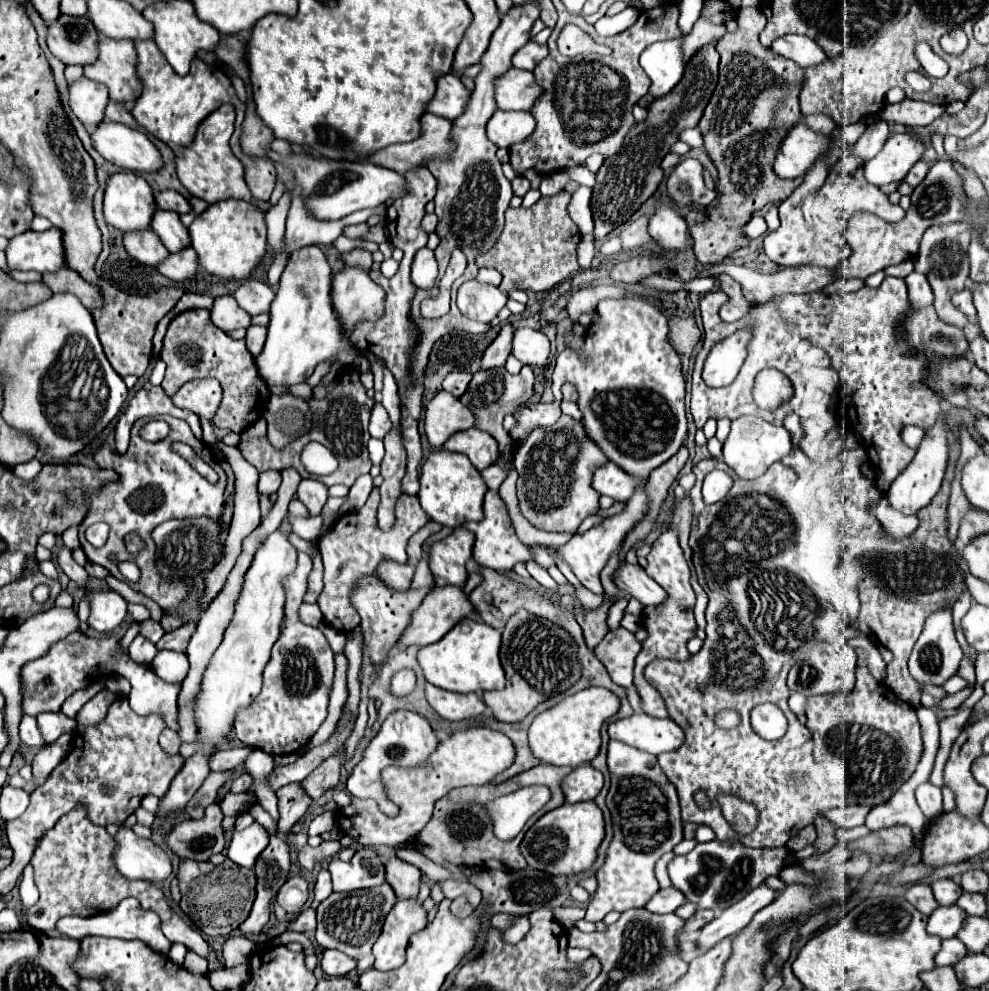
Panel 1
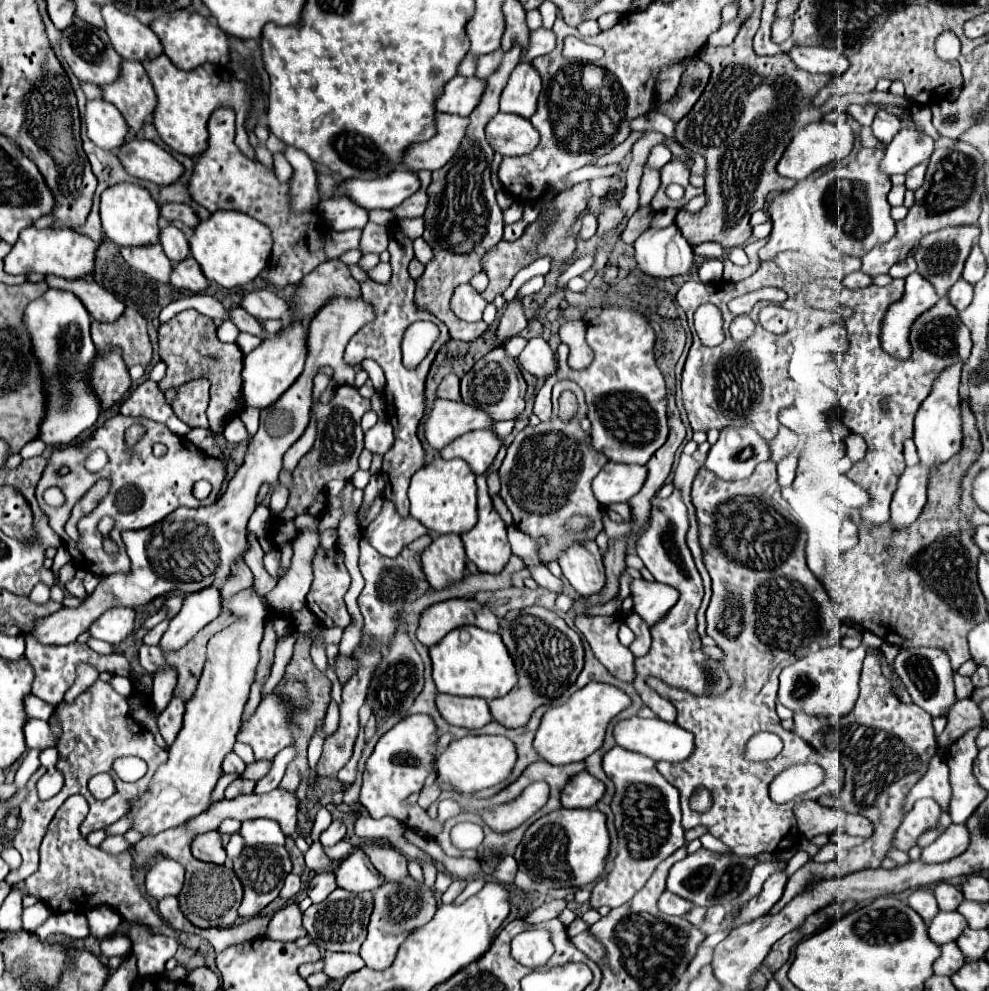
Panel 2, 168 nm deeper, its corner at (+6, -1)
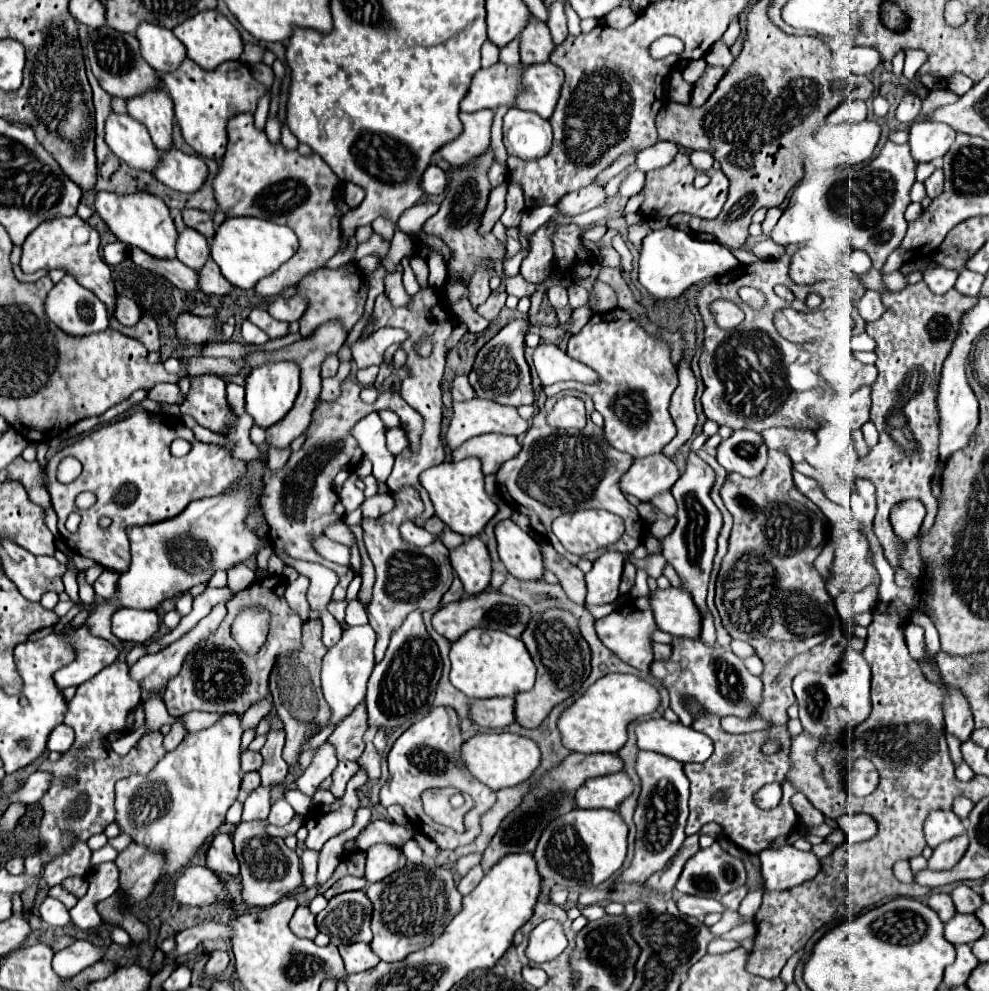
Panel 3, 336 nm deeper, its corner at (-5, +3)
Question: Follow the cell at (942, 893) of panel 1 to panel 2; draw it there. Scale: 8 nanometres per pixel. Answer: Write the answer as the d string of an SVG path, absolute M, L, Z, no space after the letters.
M941 882L941 884L935 886L935 898L937 898L937 904L939 904L941 910L953 912L963 902L963 892L957 886L953 886L953 884Z

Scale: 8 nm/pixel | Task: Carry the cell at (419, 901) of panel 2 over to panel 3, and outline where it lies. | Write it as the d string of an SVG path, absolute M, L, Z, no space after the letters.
M404 866L382 882L368 884L366 894L374 904L374 940L370 946L372 952L384 962L400 962L404 956L430 944L442 932L444 924L448 924L448 920L460 912L462 906L462 894L456 890L452 872L442 866Z

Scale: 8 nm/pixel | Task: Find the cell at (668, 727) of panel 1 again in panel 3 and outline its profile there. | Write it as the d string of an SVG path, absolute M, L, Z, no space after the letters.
M650 718L636 726L636 738L640 750L652 750L666 754L682 764L704 762L712 754L712 740L680 722L668 722L664 718Z

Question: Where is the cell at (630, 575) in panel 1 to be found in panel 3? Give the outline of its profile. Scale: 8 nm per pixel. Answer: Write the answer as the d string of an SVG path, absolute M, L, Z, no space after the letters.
M666 588L650 594L650 606L656 618L656 626L672 636L698 636L700 614L692 602L692 596L682 588Z

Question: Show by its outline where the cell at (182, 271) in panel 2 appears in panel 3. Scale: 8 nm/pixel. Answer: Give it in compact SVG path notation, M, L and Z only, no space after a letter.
M208 260L202 270L198 270L198 286L204 294L228 294L232 290L232 284L228 280L224 280L224 276L220 276L220 270L216 268L216 264L212 264L212 260Z

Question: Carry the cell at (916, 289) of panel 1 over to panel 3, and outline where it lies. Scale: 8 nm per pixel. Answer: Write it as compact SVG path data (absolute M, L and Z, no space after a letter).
M942 266L924 272L924 282L934 294L946 294L950 288L954 288L956 278L958 278L956 270L946 270Z

